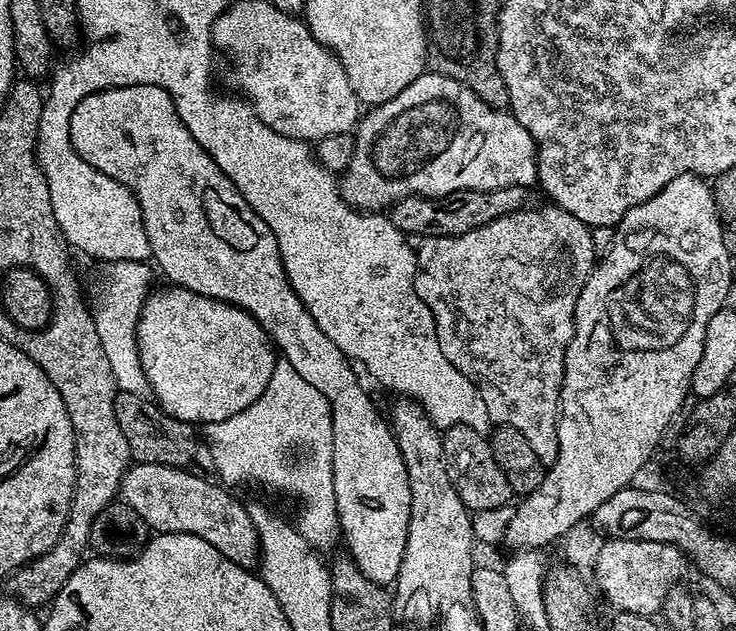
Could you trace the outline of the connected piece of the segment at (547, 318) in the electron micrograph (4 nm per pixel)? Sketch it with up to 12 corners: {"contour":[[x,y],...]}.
{"contour":[[589,225],[425,235],[413,289],[496,426],[556,459]]}

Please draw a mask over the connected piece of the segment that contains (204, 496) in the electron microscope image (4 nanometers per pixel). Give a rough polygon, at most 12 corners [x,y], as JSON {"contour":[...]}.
{"contour":[[136,462],[119,499],[156,534],[244,559],[236,504],[191,471]]}

